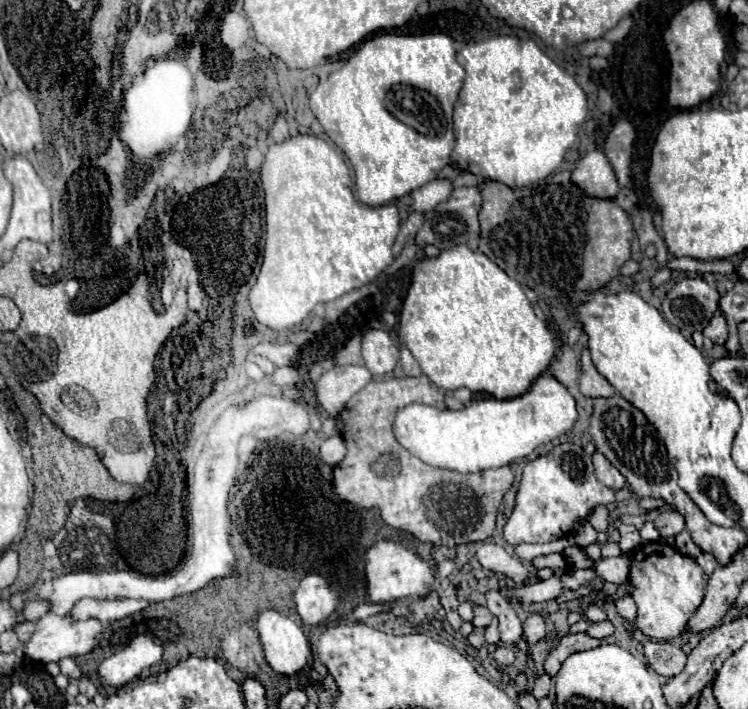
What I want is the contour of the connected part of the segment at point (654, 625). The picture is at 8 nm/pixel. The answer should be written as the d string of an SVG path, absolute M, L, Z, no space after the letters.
M662 541L646 543L638 551L634 551L628 581L632 585L630 595L638 607L634 623L644 635L658 641L668 641L684 633L688 619L704 599L702 567L696 563L694 557L682 555L680 551Z

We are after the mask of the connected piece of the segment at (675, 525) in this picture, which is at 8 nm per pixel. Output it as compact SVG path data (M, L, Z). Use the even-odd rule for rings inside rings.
M664 509L656 519L656 527L658 527L662 537L674 537L686 527L686 523L684 523L684 517L680 511Z

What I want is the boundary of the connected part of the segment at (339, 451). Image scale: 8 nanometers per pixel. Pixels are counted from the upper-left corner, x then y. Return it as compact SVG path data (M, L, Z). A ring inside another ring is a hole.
M334 435L334 437L328 437L322 441L320 445L320 459L328 465L338 465L346 455L346 445L342 441L340 435Z

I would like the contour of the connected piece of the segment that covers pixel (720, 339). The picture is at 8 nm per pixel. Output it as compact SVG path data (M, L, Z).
M716 311L716 315L710 319L710 323L704 329L704 335L710 337L714 343L722 345L728 339L728 323L722 315L722 311Z

